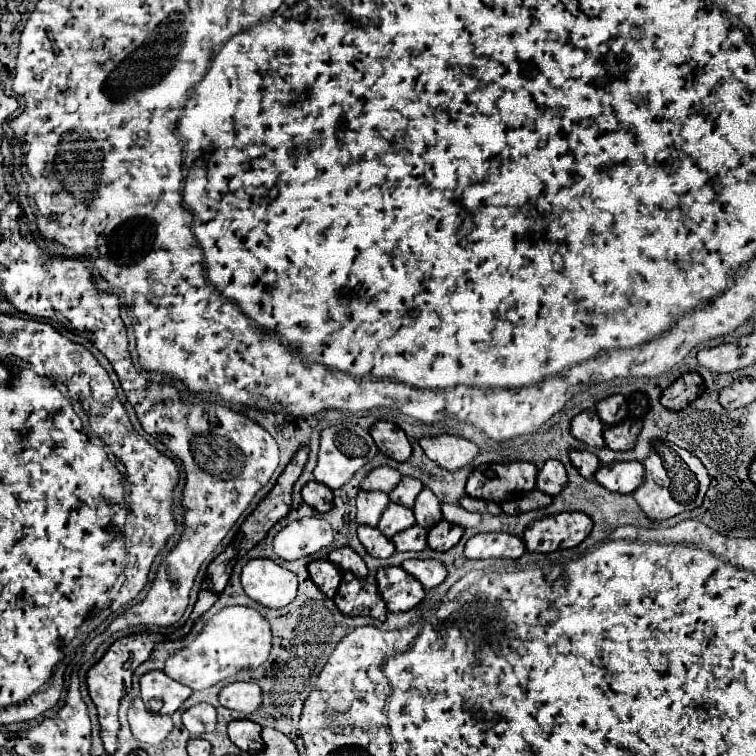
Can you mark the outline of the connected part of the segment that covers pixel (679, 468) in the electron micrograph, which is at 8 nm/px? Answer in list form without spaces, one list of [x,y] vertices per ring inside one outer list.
[[[655,441],[651,445],[649,457],[643,459],[643,465],[645,465],[645,481],[631,495],[649,519],[653,521],[669,519],[683,511],[697,509],[703,503],[703,497],[709,487],[709,475],[703,463],[687,449],[667,445],[665,441]]]

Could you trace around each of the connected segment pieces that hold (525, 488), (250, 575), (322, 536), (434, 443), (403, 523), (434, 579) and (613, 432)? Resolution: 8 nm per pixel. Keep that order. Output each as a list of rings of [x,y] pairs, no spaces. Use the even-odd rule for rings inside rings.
[[[529,461],[497,463],[495,471],[487,469],[485,475],[483,475],[481,467],[473,469],[467,479],[465,493],[471,497],[477,497],[477,499],[499,503],[505,499],[513,499],[521,493],[529,493],[535,487],[537,467]],[[489,477],[493,477],[493,479],[489,479]]]
[[[251,559],[243,565],[241,585],[253,601],[279,609],[297,595],[297,575],[271,559]]]
[[[303,517],[285,525],[273,539],[275,553],[281,559],[293,561],[307,557],[333,541],[333,529],[321,517]]]
[[[447,433],[437,437],[423,437],[417,443],[421,445],[421,449],[429,459],[433,459],[437,465],[449,471],[465,467],[479,453],[473,441],[457,435],[447,435]]]
[[[389,503],[387,509],[383,511],[381,515],[381,521],[379,521],[379,531],[383,531],[385,537],[393,537],[395,533],[403,531],[403,529],[409,529],[411,525],[415,525],[415,515],[411,509],[403,507],[403,505],[395,505],[395,503]]]
[[[407,559],[401,565],[409,575],[413,575],[425,589],[433,589],[447,577],[447,569],[437,559]]]
[[[627,417],[619,425],[611,425],[603,431],[605,445],[613,451],[629,451],[633,449],[639,431],[641,431],[641,419]]]

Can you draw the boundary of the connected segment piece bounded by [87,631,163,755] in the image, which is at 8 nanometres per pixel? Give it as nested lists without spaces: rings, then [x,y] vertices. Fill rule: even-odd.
[[[135,633],[129,637],[121,637],[117,639],[109,651],[103,655],[103,659],[99,663],[95,663],[89,671],[87,671],[87,687],[89,687],[89,695],[91,701],[97,707],[97,715],[99,715],[99,723],[101,723],[101,739],[105,743],[105,749],[109,755],[115,753],[117,749],[117,733],[119,733],[119,721],[117,721],[117,709],[119,709],[119,701],[123,699],[123,695],[127,693],[127,683],[125,679],[131,679],[135,667],[139,667],[149,655],[151,649],[163,639],[161,633]]]

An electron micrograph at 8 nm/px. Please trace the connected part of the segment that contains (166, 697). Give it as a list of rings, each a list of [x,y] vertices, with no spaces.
[[[149,671],[141,677],[141,697],[147,703],[149,699],[161,699],[161,715],[173,715],[181,703],[191,695],[191,689],[173,681],[163,671]]]

